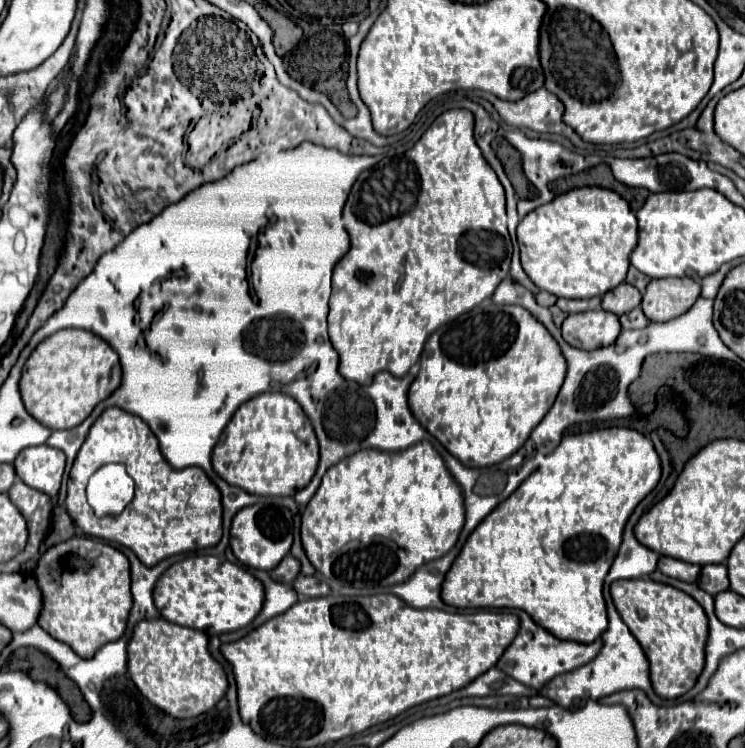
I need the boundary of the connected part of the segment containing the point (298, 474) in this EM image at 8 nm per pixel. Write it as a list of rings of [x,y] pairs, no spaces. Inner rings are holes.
[[[259,394],[233,414],[213,448],[213,470],[229,484],[257,496],[293,496],[305,488],[319,462],[313,426],[301,406],[285,394]]]

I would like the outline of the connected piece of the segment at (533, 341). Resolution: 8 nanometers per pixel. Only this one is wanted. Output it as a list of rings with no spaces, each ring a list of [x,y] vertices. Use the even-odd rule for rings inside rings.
[[[483,300],[477,308],[437,328],[427,338],[421,354],[421,370],[407,392],[409,410],[461,464],[469,468],[491,466],[509,458],[525,444],[529,432],[555,402],[565,378],[565,368],[565,358],[557,342],[525,308],[493,306],[491,300]]]

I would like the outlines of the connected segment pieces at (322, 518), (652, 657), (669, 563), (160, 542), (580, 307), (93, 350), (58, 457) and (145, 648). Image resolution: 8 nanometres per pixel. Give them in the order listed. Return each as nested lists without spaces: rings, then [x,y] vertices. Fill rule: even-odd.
[[[421,440],[401,452],[381,452],[381,450],[359,450],[347,458],[343,458],[337,466],[329,468],[329,472],[325,472],[321,486],[317,488],[313,500],[309,500],[305,512],[301,514],[301,542],[303,542],[303,550],[309,558],[309,562],[315,566],[317,572],[323,574],[325,582],[341,594],[379,594],[379,590],[385,590],[393,584],[405,582],[421,564],[431,562],[441,558],[443,554],[447,554],[457,538],[459,532],[465,524],[465,508],[463,508],[463,494],[461,488],[457,486],[457,482],[453,480],[453,476],[449,474],[449,470],[445,468],[441,456],[437,454],[437,450],[431,446],[429,440]]]
[[[617,580],[611,584],[613,604],[641,644],[649,660],[649,676],[657,696],[671,700],[689,692],[705,664],[709,624],[703,608],[685,592],[653,580]]]
[[[659,556],[657,568],[659,568],[665,576],[679,578],[679,580],[683,580],[683,582],[695,582],[697,576],[699,576],[699,570],[701,570],[701,566],[697,566],[697,564],[687,564],[687,562],[669,558],[669,556]]]
[[[107,408],[93,422],[71,466],[65,504],[75,526],[79,526],[91,536],[133,550],[145,566],[155,566],[159,560],[181,552],[211,548],[221,540],[223,508],[217,486],[205,476],[201,468],[171,468],[159,452],[159,442],[149,430],[149,426],[141,418],[123,412],[121,408]],[[111,462],[119,462],[127,468],[129,476],[135,480],[135,496],[129,508],[121,512],[121,516],[99,518],[87,504],[85,486],[95,470]]]
[[[559,298],[559,300],[557,300],[557,306],[559,306],[563,312],[569,312],[569,314],[589,310],[587,300],[567,300],[567,298]]]
[[[59,330],[45,338],[27,358],[19,380],[21,400],[27,412],[51,430],[67,430],[81,424],[91,410],[121,382],[119,356],[113,348],[87,330]]]
[[[47,444],[31,446],[19,452],[13,462],[17,476],[31,488],[49,494],[57,502],[57,492],[63,480],[65,454]]]
[[[163,618],[141,620],[127,642],[127,674],[137,690],[173,718],[193,718],[211,710],[227,690],[223,666],[207,650],[205,632],[171,624]]]

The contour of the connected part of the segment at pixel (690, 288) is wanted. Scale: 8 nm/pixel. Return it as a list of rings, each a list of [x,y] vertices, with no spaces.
[[[655,278],[647,284],[641,308],[651,322],[681,316],[697,300],[701,286],[691,278]]]

